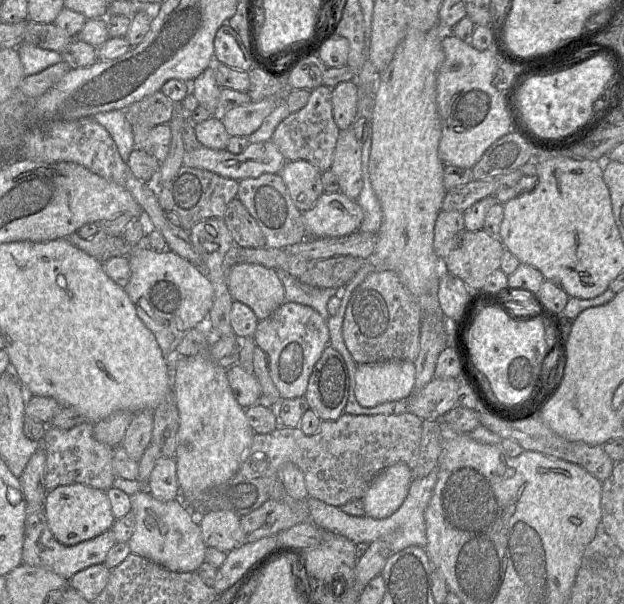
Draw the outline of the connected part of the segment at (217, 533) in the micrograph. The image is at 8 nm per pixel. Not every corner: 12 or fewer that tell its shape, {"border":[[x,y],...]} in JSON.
{"border":[[229,510],[196,516],[207,547],[243,544],[241,517]]}

